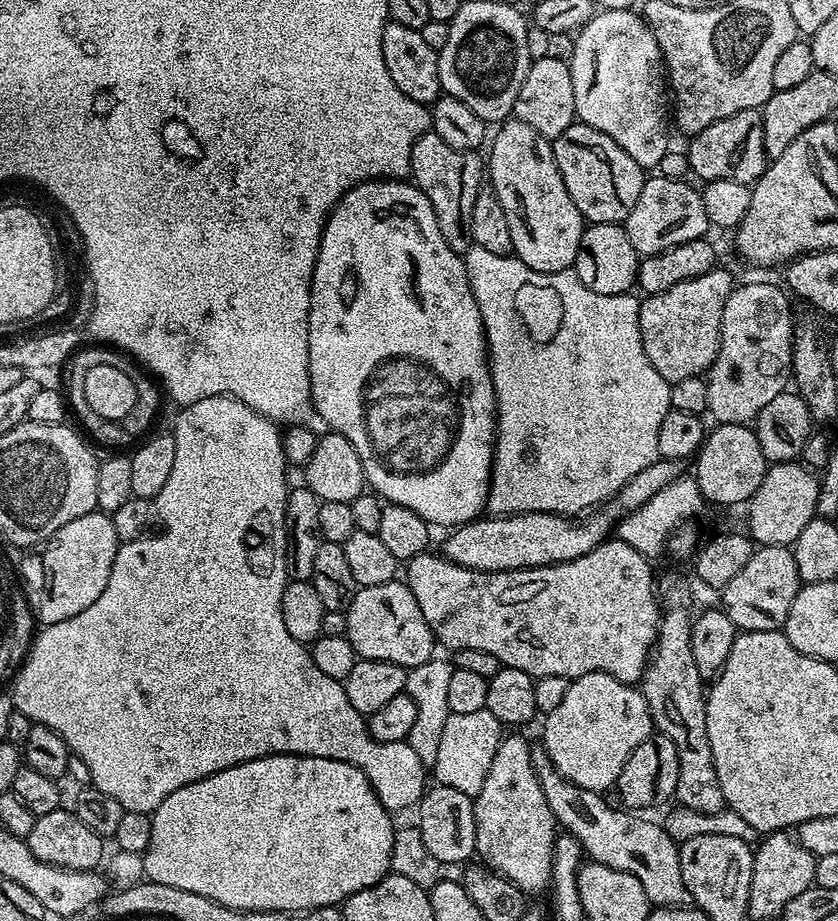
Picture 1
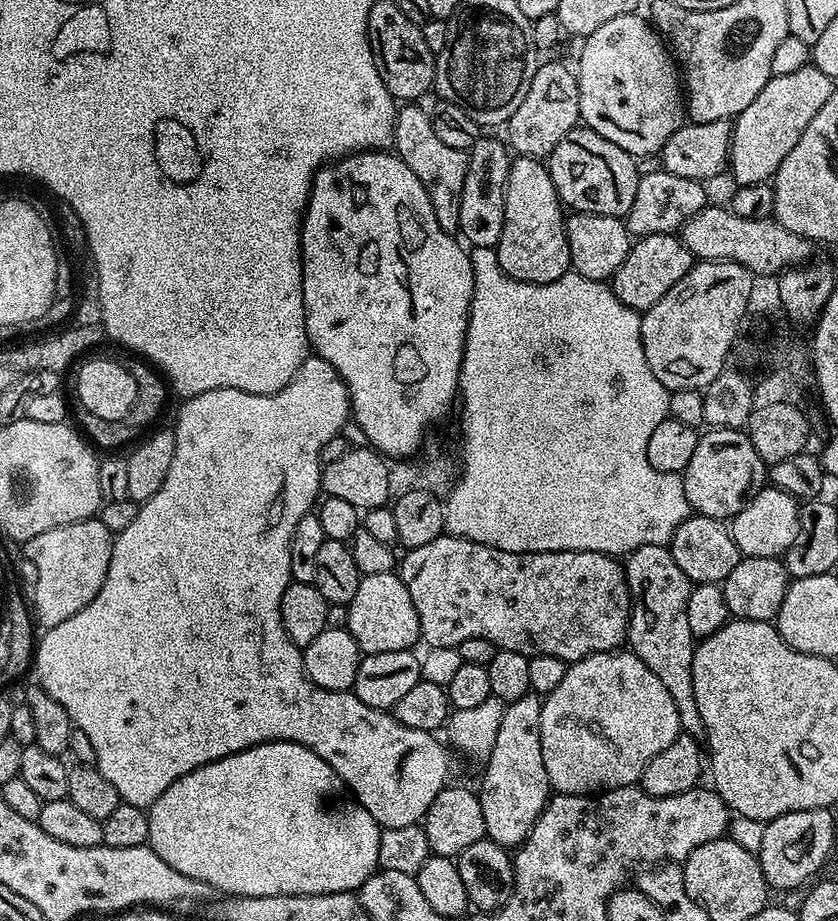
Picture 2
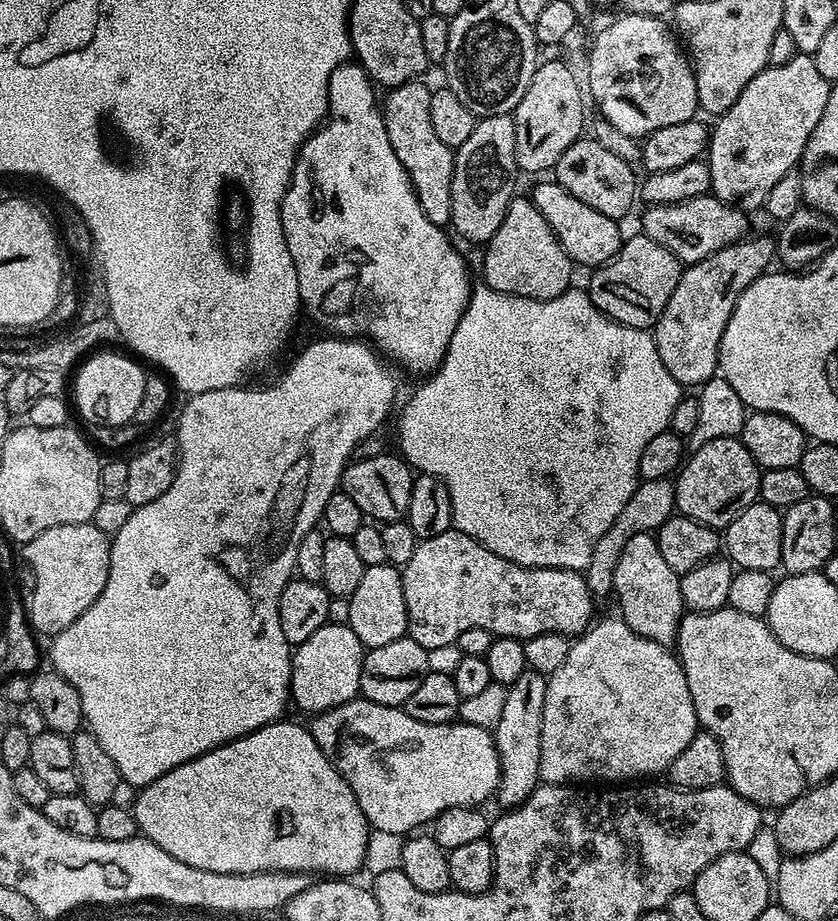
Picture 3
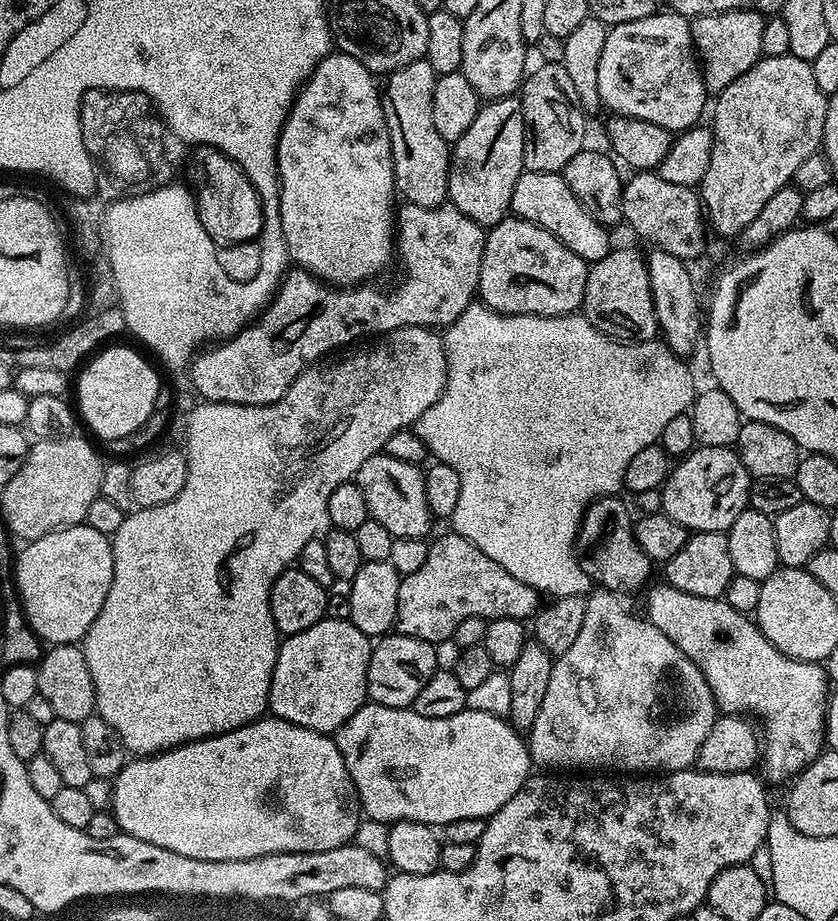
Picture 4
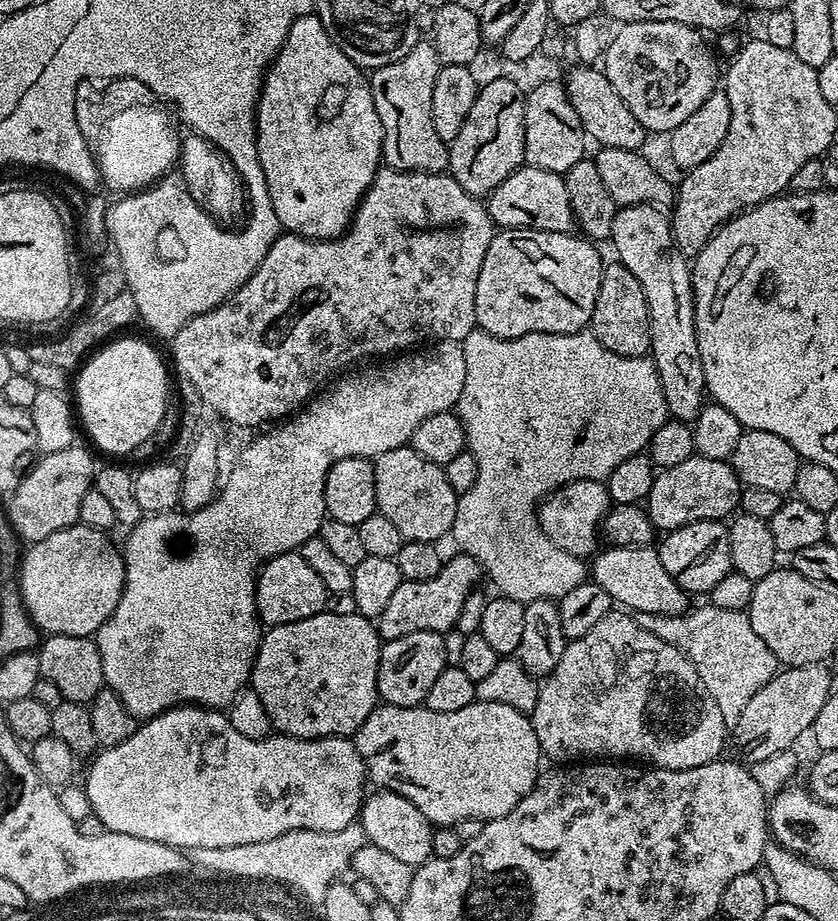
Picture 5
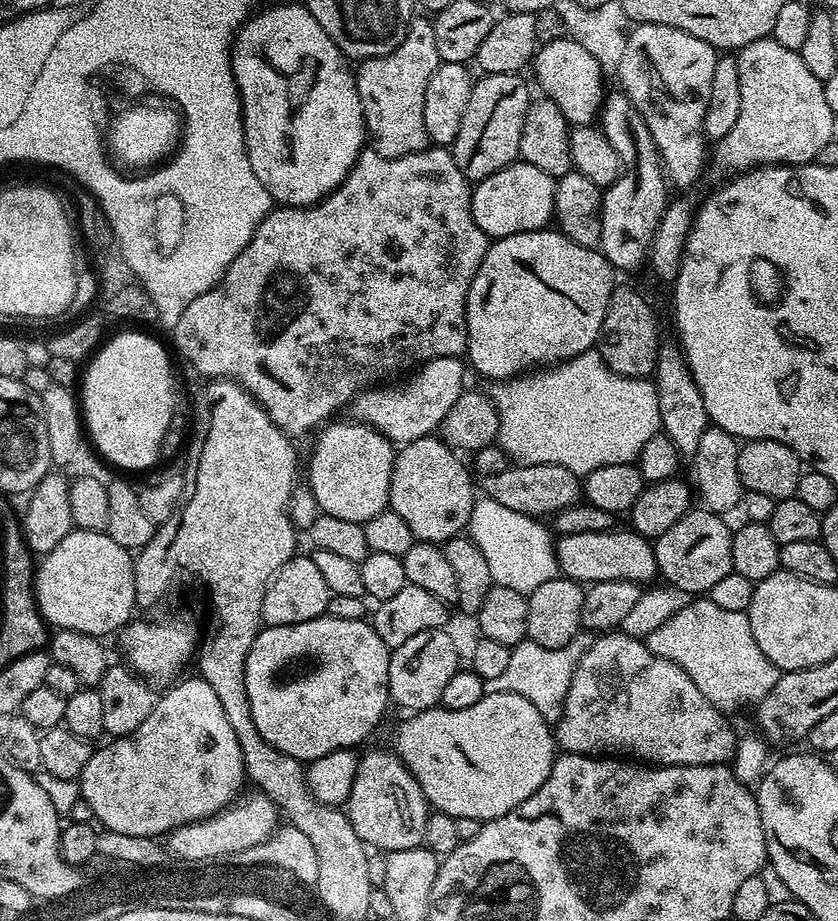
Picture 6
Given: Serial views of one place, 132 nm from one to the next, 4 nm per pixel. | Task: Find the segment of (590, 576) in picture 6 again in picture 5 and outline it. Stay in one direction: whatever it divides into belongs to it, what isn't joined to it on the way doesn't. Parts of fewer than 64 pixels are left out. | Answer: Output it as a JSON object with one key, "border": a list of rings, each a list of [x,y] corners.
{"border":[[[655,547],[618,548],[597,551],[590,560],[590,576],[621,609],[635,614],[645,612],[656,615],[682,615],[689,607],[689,593],[685,592],[666,574],[666,566],[662,566],[662,558]]]}

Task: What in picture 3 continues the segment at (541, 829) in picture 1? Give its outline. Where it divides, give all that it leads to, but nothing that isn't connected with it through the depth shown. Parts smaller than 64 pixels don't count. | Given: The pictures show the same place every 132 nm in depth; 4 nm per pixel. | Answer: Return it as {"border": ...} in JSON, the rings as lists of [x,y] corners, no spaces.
{"border":[[[525,670],[509,687],[506,702],[502,709],[502,718],[498,718],[498,726],[494,730],[496,749],[500,759],[500,781],[496,787],[495,799],[504,803],[505,809],[515,808],[521,804],[541,783],[540,751],[542,750],[542,706],[546,702],[547,679],[540,672]]]}

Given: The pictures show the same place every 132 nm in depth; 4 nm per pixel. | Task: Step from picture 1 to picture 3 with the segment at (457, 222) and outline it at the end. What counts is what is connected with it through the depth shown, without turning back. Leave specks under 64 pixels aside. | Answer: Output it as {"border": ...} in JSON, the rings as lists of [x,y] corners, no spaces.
{"border":[[[417,78],[400,84],[387,93],[388,97],[383,97],[382,111],[384,114],[384,125],[386,134],[390,134],[390,146],[394,146],[394,154],[398,154],[398,162],[406,170],[406,174],[412,183],[414,194],[418,198],[418,206],[422,206],[422,214],[430,218],[430,222],[441,226],[448,226],[452,223],[452,175],[456,158],[453,149],[446,146],[446,142],[438,139],[438,134],[434,134],[434,125],[430,123],[430,98],[433,89],[424,85],[423,79]]]}

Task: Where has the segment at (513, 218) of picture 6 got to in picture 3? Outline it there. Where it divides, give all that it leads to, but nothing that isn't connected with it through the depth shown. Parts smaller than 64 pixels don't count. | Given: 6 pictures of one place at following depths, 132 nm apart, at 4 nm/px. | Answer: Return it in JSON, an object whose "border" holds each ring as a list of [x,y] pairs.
{"border":[[[544,179],[548,180],[533,186],[530,199],[538,210],[538,214],[542,214],[542,218],[546,218],[550,230],[554,230],[554,234],[558,238],[562,250],[566,250],[569,260],[573,265],[580,267],[581,264],[582,267],[588,268],[587,270],[595,270],[601,264],[609,264],[618,254],[622,243],[621,225],[617,221],[606,218],[606,214],[594,210],[594,206],[586,206],[586,202],[574,198],[574,194],[570,194],[564,187],[556,183],[555,179]]]}

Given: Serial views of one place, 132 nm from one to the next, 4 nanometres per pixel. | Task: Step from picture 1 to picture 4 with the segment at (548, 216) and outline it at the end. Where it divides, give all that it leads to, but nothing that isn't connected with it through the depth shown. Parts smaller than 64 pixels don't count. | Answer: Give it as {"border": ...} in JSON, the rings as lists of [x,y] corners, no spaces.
{"border":[[[509,214],[502,222],[487,229],[478,296],[487,308],[507,316],[570,316],[581,311],[589,267],[587,260],[578,258],[574,250],[558,242],[550,230],[542,230],[542,226],[534,222]]]}

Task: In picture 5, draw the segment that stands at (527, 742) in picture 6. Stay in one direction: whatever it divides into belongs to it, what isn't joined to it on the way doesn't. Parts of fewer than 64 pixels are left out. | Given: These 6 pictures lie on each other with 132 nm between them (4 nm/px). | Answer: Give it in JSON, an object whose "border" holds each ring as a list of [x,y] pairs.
{"border":[[[477,700],[475,704],[462,706],[462,710],[454,710],[450,714],[438,714],[423,706],[399,708],[393,704],[384,704],[375,708],[366,718],[366,722],[362,722],[362,726],[354,734],[354,739],[358,754],[364,759],[367,779],[371,783],[373,780],[377,789],[394,791],[402,798],[414,802],[414,806],[418,806],[418,810],[422,810],[424,817],[431,820],[436,826],[454,826],[463,820],[479,820],[481,822],[497,820],[510,810],[514,810],[514,806],[518,806],[520,799],[536,785],[536,781],[542,772],[542,767],[540,768],[540,760],[542,761],[540,743],[538,742],[538,734],[534,734],[531,719],[525,713],[514,710],[514,706],[502,706],[500,702]]]}

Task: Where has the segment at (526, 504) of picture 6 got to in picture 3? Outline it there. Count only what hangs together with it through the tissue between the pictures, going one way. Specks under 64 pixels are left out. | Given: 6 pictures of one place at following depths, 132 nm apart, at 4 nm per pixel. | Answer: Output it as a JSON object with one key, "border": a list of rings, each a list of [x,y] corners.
{"border":[[[653,533],[634,534],[634,538],[626,542],[618,564],[614,566],[612,592],[620,603],[619,619],[624,620],[634,634],[650,642],[675,645],[680,619],[686,614],[680,578],[681,573],[670,570],[670,565],[663,560],[662,550],[658,550]]]}

